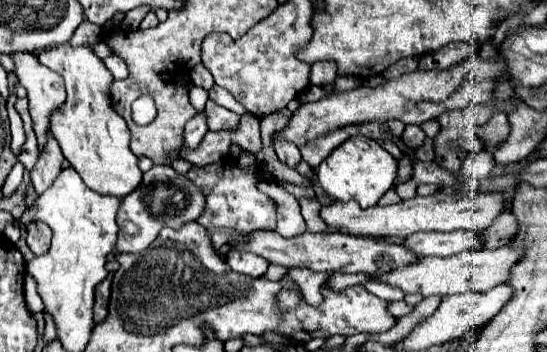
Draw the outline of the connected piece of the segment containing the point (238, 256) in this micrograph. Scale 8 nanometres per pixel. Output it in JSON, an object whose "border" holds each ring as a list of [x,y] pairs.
{"border":[[[231,251],[227,255],[227,263],[237,273],[243,273],[249,277],[261,277],[269,267],[267,259],[263,259],[255,253],[249,253],[249,251]]]}

